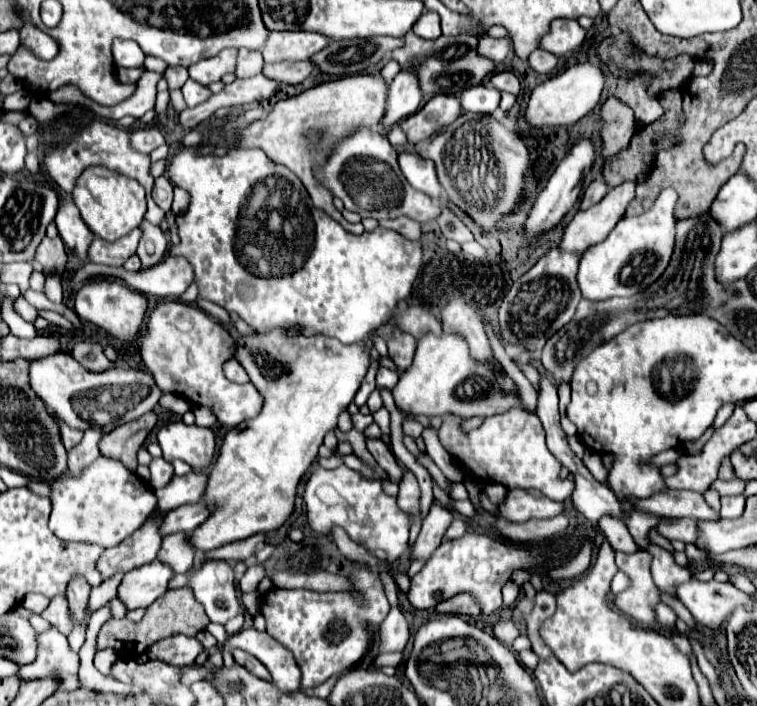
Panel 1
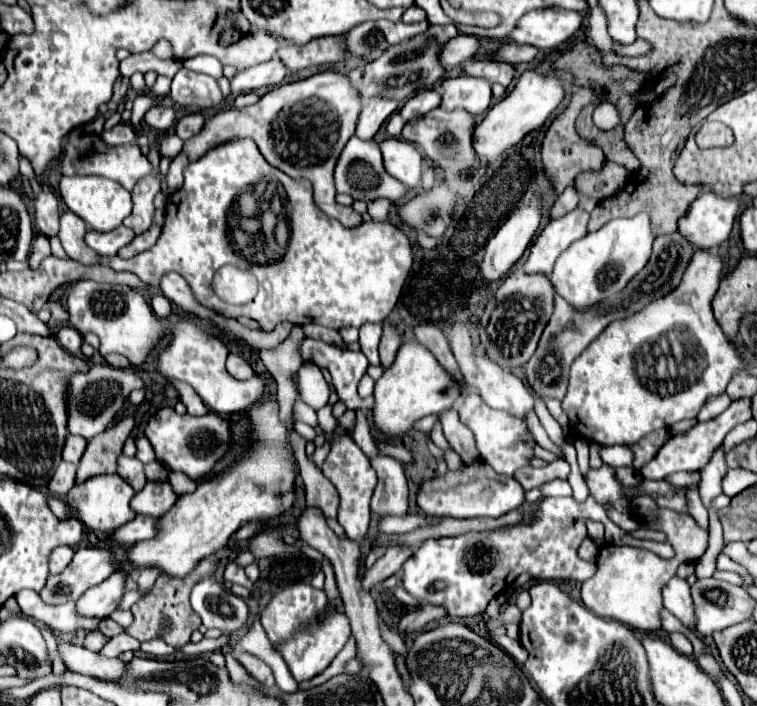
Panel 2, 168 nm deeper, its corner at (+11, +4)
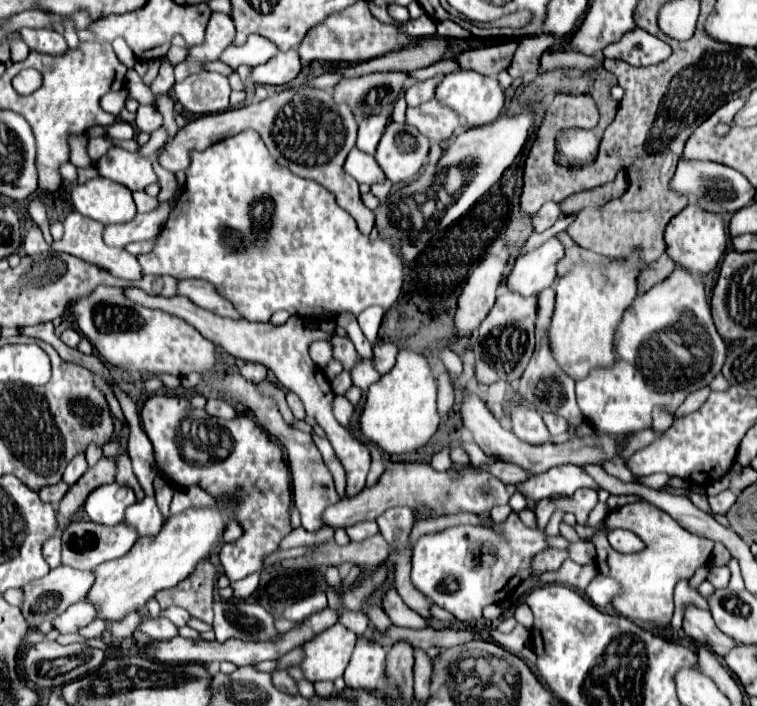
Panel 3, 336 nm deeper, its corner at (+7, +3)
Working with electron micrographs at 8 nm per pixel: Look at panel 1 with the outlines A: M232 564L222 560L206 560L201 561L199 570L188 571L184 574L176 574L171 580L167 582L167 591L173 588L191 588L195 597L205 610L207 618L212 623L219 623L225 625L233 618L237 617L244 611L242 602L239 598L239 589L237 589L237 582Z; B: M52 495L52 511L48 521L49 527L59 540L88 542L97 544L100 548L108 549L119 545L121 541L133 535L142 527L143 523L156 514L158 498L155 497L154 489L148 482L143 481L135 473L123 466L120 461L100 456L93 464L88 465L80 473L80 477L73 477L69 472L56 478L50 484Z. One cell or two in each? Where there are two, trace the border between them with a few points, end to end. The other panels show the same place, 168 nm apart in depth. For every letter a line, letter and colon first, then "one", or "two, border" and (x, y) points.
A: one
B: one

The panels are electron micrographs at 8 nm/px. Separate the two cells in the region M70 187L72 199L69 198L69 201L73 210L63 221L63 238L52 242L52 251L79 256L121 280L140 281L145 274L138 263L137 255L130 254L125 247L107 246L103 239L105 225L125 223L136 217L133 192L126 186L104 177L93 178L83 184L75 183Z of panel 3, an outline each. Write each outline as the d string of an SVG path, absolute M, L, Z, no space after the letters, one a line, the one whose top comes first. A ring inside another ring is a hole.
M98 177L70 187L73 210L85 217L104 225L125 223L136 217L133 192L122 184Z
M75 210L70 211L67 215L63 221L63 238L52 242L52 251L66 252L74 256L79 256L82 260L86 260L86 262L90 262L94 266L106 270L106 272L116 278L121 278L121 280L136 282L145 276L138 263L137 255L130 254L125 247L107 246L107 243L103 239L105 232L104 224L85 217Z

